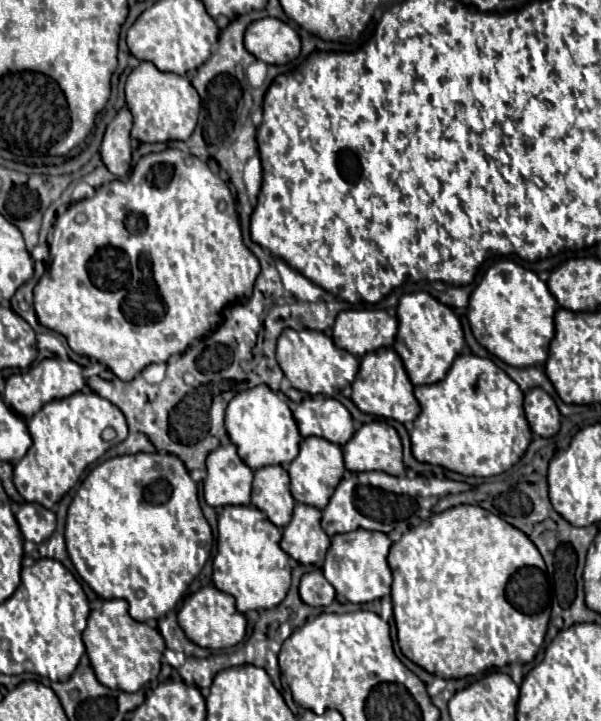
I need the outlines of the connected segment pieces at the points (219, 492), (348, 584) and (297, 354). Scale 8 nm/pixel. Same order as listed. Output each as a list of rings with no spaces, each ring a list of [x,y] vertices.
[[[234,444],[216,448],[206,464],[208,476],[204,480],[204,498],[210,506],[250,504],[254,472],[242,462]]]
[[[364,528],[338,534],[332,538],[322,572],[324,572],[326,580],[334,586],[334,590],[338,594],[342,594],[348,602],[364,604],[364,602],[382,598],[382,596],[390,594],[390,586],[392,586],[392,572],[386,562],[390,544],[392,544],[392,540],[388,538],[388,534],[370,532]]]
[[[286,328],[276,346],[276,360],[286,374],[286,378],[292,382],[294,388],[306,392],[306,394],[328,394],[332,390],[342,390],[348,384],[352,384],[356,372],[358,372],[358,358],[352,356],[346,350],[336,348],[332,338],[328,338],[324,332],[316,330],[292,330]]]

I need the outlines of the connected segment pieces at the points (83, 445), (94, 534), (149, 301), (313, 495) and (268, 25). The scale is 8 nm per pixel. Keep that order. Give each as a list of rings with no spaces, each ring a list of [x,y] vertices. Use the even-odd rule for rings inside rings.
[[[76,392],[74,396],[44,404],[42,410],[28,420],[32,446],[14,466],[14,484],[22,498],[52,508],[78,482],[84,470],[112,446],[112,442],[102,440],[106,426],[116,430],[116,442],[128,436],[124,414],[96,392]]]
[[[138,452],[138,454],[126,454],[126,456],[116,456],[110,458],[102,464],[98,464],[96,468],[92,468],[88,472],[88,476],[84,478],[84,482],[80,484],[76,498],[72,500],[70,508],[68,508],[68,518],[66,518],[66,546],[68,546],[68,554],[72,564],[76,566],[76,572],[80,574],[80,578],[102,598],[110,600],[110,598],[124,598],[130,604],[130,616],[134,620],[150,620],[150,618],[160,618],[166,612],[170,612],[178,600],[183,598],[188,590],[188,584],[200,574],[200,570],[204,568],[205,563],[210,557],[210,550],[214,544],[212,530],[208,524],[208,520],[202,514],[200,502],[198,502],[198,488],[196,482],[190,478],[186,466],[182,464],[182,460],[174,454],[158,454],[158,452]]]
[[[166,148],[162,152],[152,152],[142,156],[128,180],[112,180],[110,184],[96,188],[96,194],[92,198],[70,204],[66,212],[58,216],[52,236],[48,238],[48,246],[50,246],[50,268],[42,274],[42,278],[34,288],[34,310],[40,324],[62,334],[68,340],[68,346],[76,354],[82,354],[98,360],[100,364],[106,364],[120,380],[132,380],[148,364],[166,362],[172,354],[184,352],[194,340],[202,338],[214,324],[218,324],[220,312],[226,304],[250,298],[254,280],[258,278],[258,272],[260,272],[258,258],[242,242],[240,222],[236,218],[236,202],[234,202],[234,196],[230,194],[228,184],[216,172],[212,172],[206,162],[176,148]],[[78,214],[84,214],[86,220],[76,222]]]
[[[308,436],[300,442],[300,452],[292,460],[290,468],[290,492],[296,502],[310,504],[316,508],[324,508],[338,486],[342,474],[344,474],[344,460],[342,460],[342,448],[338,444],[330,444],[328,440],[322,440],[318,436]]]
[[[260,18],[246,28],[246,50],[266,64],[288,64],[300,54],[300,36],[278,18]]]

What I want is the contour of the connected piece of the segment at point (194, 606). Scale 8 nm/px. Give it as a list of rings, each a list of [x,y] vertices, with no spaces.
[[[204,586],[192,596],[188,596],[178,612],[178,624],[186,632],[186,636],[202,646],[202,648],[228,648],[238,644],[244,634],[246,634],[246,616],[236,610],[236,600],[234,596],[214,588],[214,586]]]

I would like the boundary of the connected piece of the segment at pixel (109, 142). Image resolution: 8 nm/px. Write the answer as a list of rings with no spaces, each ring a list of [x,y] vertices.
[[[122,108],[108,124],[100,146],[102,162],[118,178],[124,178],[130,170],[130,154],[132,154],[130,130],[132,130],[132,114],[128,108]]]

